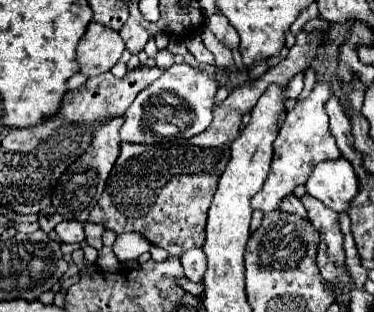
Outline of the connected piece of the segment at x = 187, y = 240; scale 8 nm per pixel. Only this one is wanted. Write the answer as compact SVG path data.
M330 26L326 32L302 30L296 36L296 44L278 66L270 68L254 82L236 86L224 102L214 104L214 122L206 132L188 140L174 138L158 144L122 142L120 156L106 182L106 190L90 212L88 222L104 224L114 234L138 232L150 244L164 248L172 256L180 256L190 248L202 248L206 214L218 190L218 178L230 162L230 144L238 138L242 116L256 106L258 98L270 84L286 86L292 76L310 68L316 58L316 50L328 42L328 32Z

